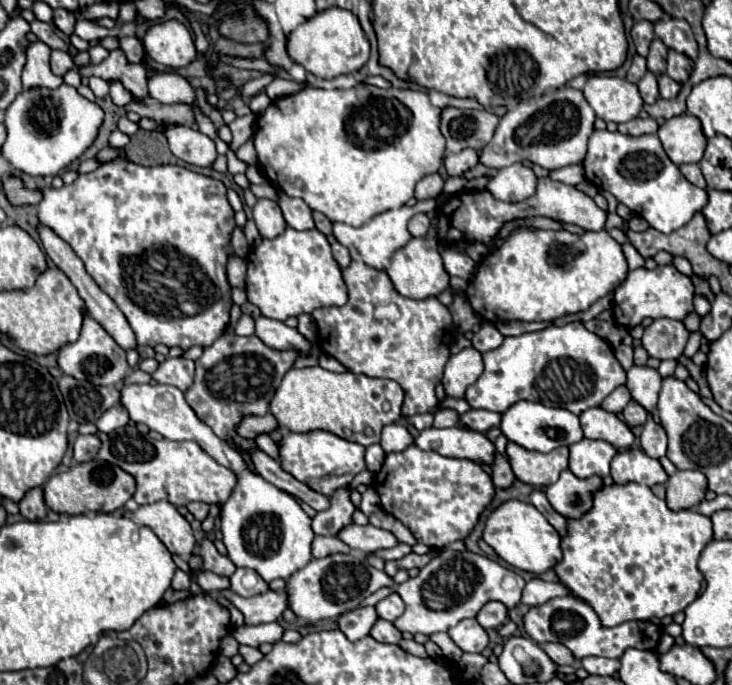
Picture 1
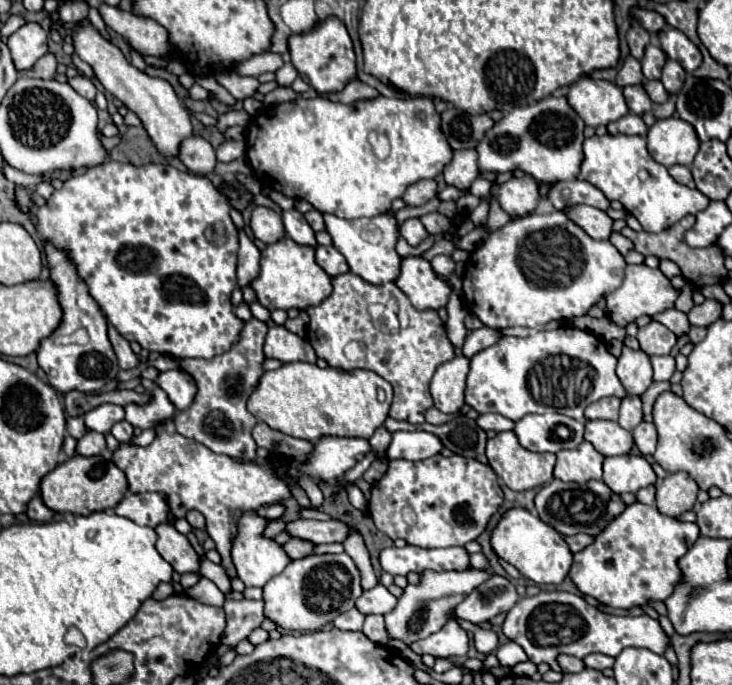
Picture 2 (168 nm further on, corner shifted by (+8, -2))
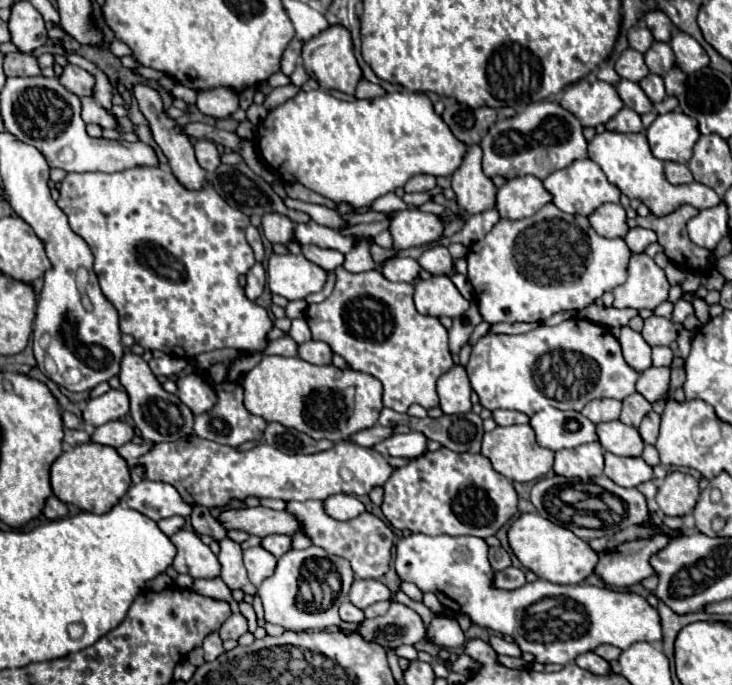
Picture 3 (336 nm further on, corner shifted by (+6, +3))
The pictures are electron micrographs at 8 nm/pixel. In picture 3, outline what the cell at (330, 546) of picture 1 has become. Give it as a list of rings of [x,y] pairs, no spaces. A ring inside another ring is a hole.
[[[267,535],[267,537],[263,537],[261,545],[269,553],[273,553],[275,557],[281,557],[283,553],[287,553],[291,549],[291,537],[287,537],[287,535]]]

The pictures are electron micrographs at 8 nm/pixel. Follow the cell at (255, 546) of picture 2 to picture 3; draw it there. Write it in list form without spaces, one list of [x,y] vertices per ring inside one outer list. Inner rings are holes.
[[[257,545],[257,547],[249,547],[243,551],[243,563],[249,573],[249,581],[255,587],[259,587],[263,579],[267,579],[275,573],[277,557],[273,553],[269,553],[267,549],[263,549],[261,545]]]

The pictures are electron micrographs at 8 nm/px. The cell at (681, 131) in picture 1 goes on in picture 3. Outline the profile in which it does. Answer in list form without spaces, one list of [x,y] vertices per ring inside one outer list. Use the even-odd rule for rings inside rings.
[[[681,111],[657,115],[647,129],[651,153],[661,161],[687,163],[693,155],[693,145],[699,139],[699,129],[691,117]]]

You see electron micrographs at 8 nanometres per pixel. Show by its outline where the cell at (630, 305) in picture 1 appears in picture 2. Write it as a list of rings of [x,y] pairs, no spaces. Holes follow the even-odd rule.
[[[645,264],[627,266],[623,284],[607,296],[607,312],[609,312],[609,318],[615,324],[627,326],[629,322],[635,322],[643,314],[655,316],[659,312],[665,312],[665,310],[673,308],[673,302],[677,300],[677,296],[679,296],[679,292],[671,286],[669,278],[665,278],[659,268],[653,270],[653,268],[645,266]]]

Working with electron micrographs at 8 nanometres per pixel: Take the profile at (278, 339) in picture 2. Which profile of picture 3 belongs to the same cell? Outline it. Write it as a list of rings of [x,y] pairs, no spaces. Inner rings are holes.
[[[305,341],[297,347],[297,355],[307,361],[307,363],[315,363],[315,365],[327,365],[331,363],[331,349],[327,349],[327,345],[323,345],[321,341]]]

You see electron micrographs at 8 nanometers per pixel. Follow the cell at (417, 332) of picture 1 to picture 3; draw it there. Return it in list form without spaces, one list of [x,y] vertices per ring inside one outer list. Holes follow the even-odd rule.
[[[345,267],[335,269],[333,293],[317,305],[309,305],[307,323],[315,341],[323,341],[333,353],[341,355],[347,365],[355,371],[369,373],[383,383],[383,405],[405,413],[409,405],[417,403],[425,409],[437,407],[435,381],[439,375],[453,367],[451,351],[447,345],[447,329],[437,317],[421,315],[413,305],[413,285],[411,283],[391,283],[377,269],[365,273],[349,273]]]

